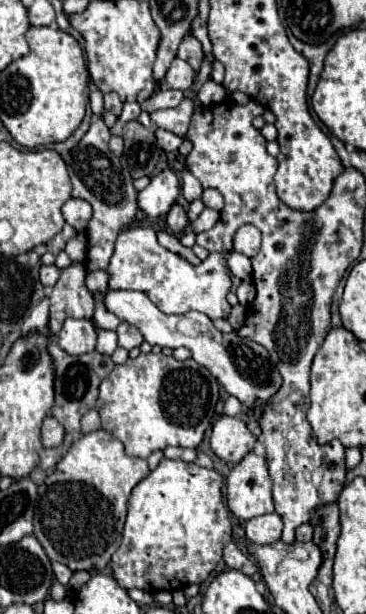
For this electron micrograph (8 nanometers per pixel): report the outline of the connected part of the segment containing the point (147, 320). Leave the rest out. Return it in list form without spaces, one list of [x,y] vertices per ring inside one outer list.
[[[104,270],[88,274],[86,286],[90,292],[102,292],[106,308],[114,312],[120,320],[136,326],[148,344],[152,346],[158,344],[168,348],[180,348],[180,346],[188,348],[192,352],[192,358],[198,364],[206,366],[224,386],[224,390],[236,396],[242,404],[252,406],[256,400],[262,404],[280,388],[280,374],[276,374],[276,366],[272,366],[268,352],[260,344],[240,338],[236,332],[224,334],[216,330],[206,314],[200,312],[164,314],[150,302],[146,294],[134,290],[108,290],[108,274]]]

